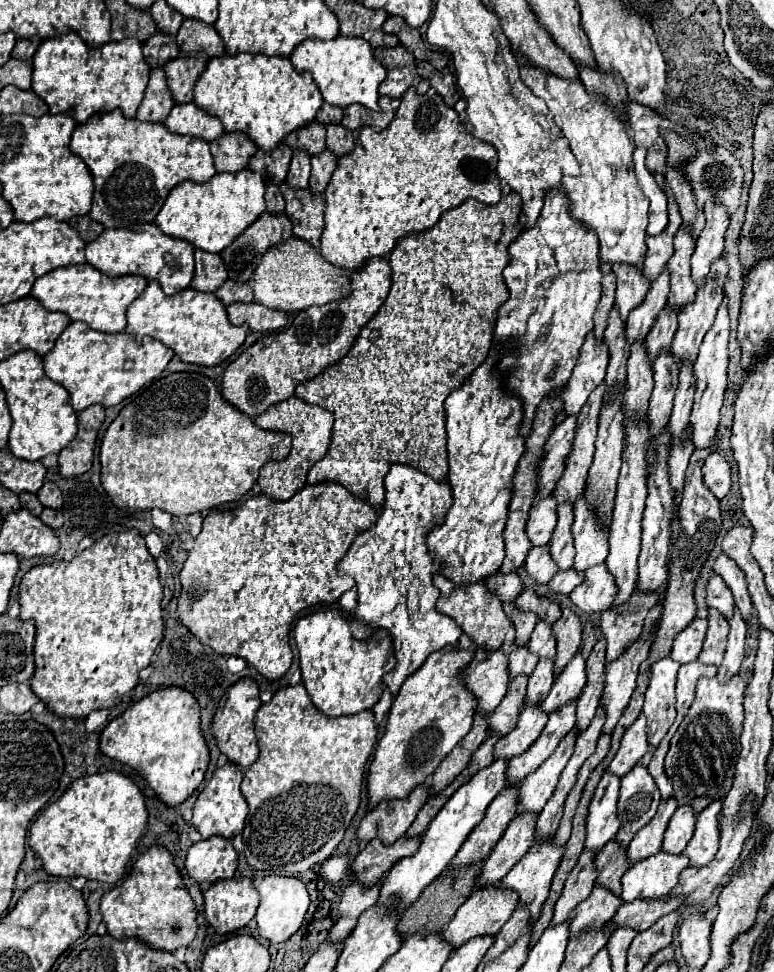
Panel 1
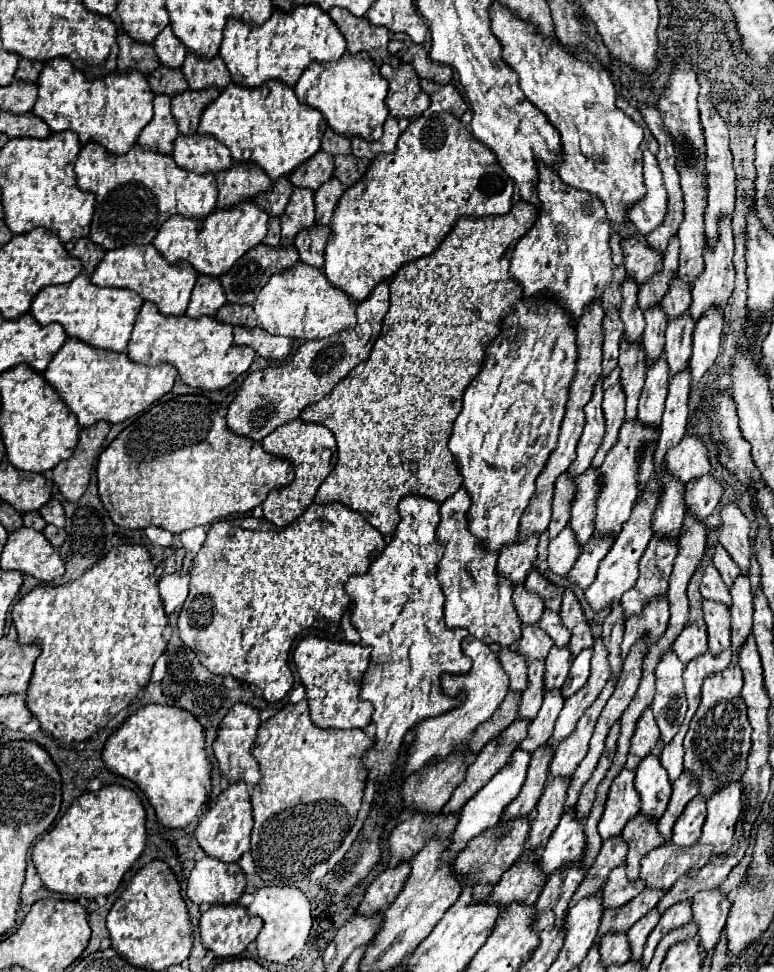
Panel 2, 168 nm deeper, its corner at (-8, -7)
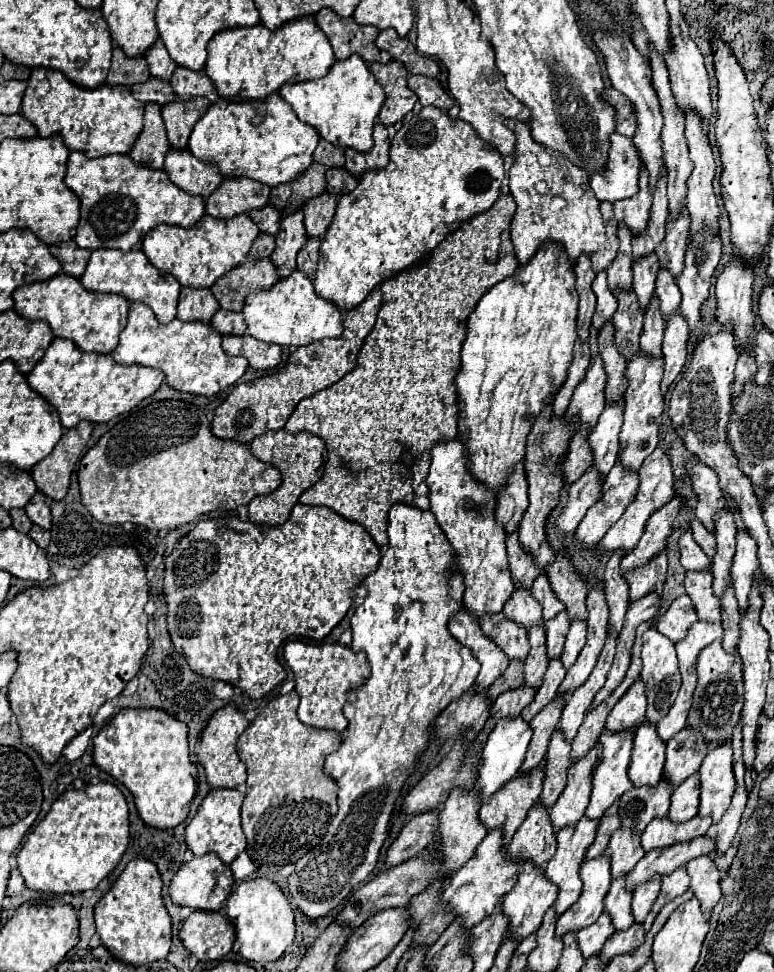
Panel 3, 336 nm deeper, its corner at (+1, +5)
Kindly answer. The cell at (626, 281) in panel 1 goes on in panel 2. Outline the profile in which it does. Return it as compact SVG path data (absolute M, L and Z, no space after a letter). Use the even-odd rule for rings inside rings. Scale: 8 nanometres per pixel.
M630 237L622 241L624 249L624 267L628 271L628 279L634 279L636 285L644 283L644 279L650 279L652 275L660 273L662 257L658 251L650 249L644 237Z

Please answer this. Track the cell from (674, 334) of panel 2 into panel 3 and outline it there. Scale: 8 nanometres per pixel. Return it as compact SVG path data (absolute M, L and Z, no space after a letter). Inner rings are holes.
M663 267L659 269L657 281L655 281L655 291L661 299L661 313L667 319L669 315L673 315L679 309L681 303L681 291L675 283L675 277L669 271L663 271Z

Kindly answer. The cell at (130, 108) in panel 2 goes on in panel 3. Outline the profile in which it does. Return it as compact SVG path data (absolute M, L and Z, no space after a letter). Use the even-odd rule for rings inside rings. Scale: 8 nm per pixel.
M33 69L31 77L27 81L27 89L21 103L21 115L25 115L35 127L39 137L51 137L61 135L69 151L83 151L89 159L105 157L113 153L127 155L131 147L135 145L135 139L139 137L139 131L143 129L143 105L125 89L125 87L99 87L95 91L81 89L73 85L69 79L63 77L61 71L51 69Z

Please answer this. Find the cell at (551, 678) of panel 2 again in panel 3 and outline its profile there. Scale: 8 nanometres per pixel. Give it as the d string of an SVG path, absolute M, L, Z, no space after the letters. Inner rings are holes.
M561 611L559 615L555 615L555 619L545 621L545 629L547 629L547 655L549 655L549 659L561 657L569 625L571 625L571 619L567 619L567 611Z

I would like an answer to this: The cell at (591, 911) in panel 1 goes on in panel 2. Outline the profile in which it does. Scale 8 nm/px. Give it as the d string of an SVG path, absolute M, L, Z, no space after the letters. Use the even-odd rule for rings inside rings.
M624 865L616 867L606 883L602 885L602 907L604 909L616 909L622 907L624 903L628 903L630 899L634 899L640 891L644 891L644 881L636 879L636 881L628 881Z

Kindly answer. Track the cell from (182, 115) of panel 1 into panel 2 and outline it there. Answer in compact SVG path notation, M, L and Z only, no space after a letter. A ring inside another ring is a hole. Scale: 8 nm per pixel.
M200 133L178 135L172 157L180 167L196 173L218 173L232 165L232 155L228 155L228 149L218 139Z

